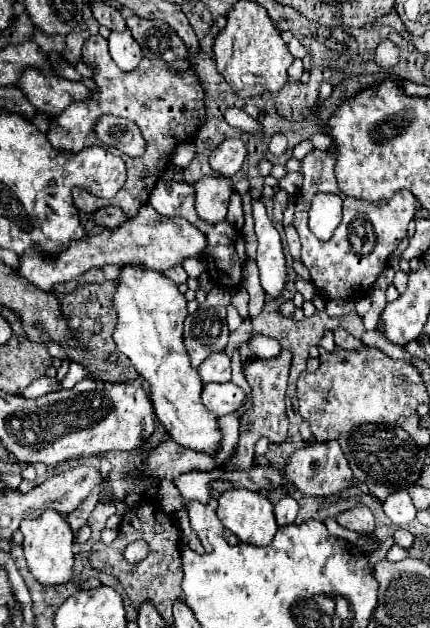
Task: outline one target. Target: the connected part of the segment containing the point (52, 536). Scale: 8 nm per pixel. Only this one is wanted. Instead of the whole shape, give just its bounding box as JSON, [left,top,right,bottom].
[20,509,74,585]

